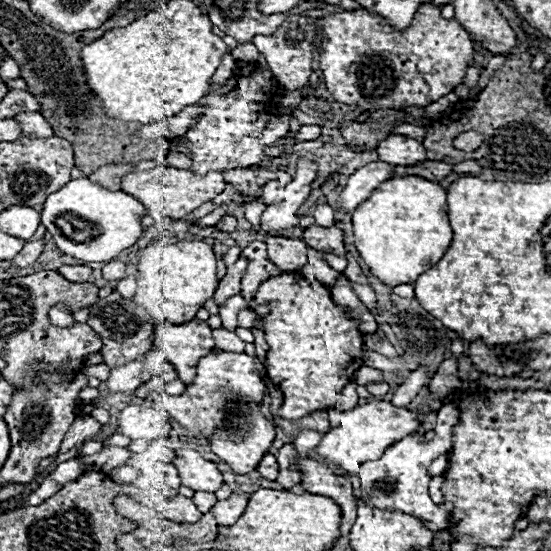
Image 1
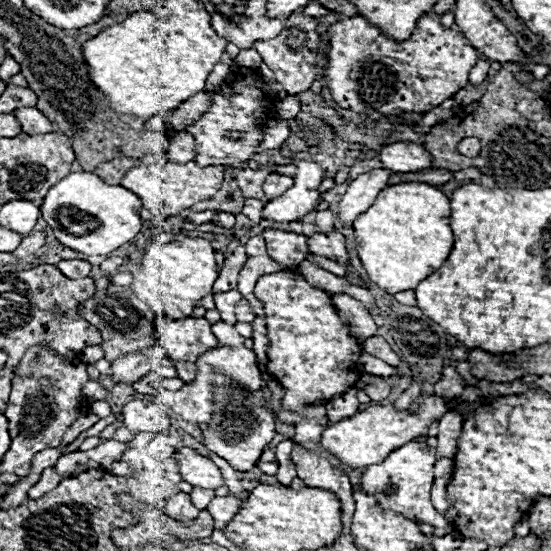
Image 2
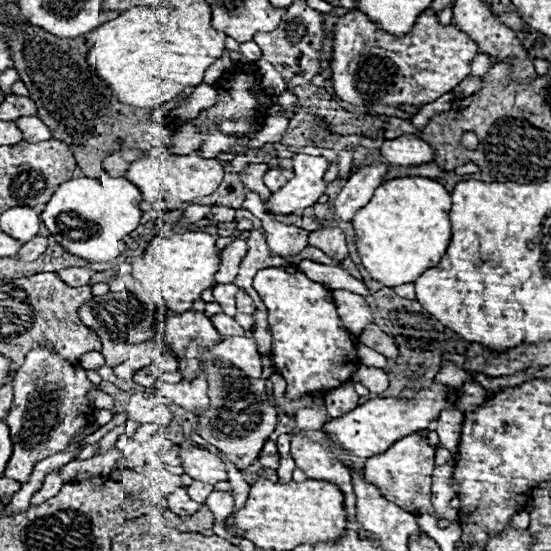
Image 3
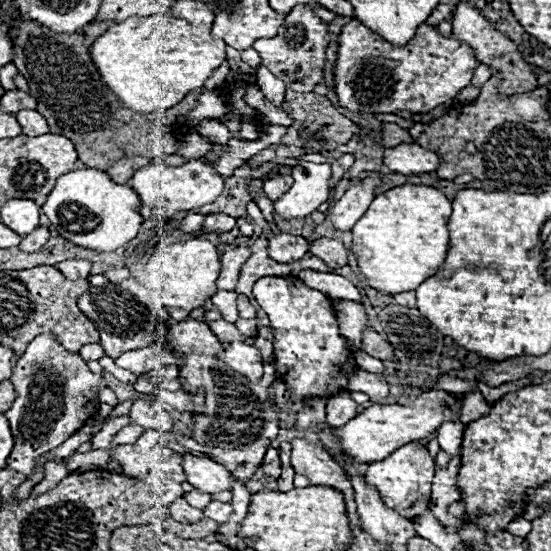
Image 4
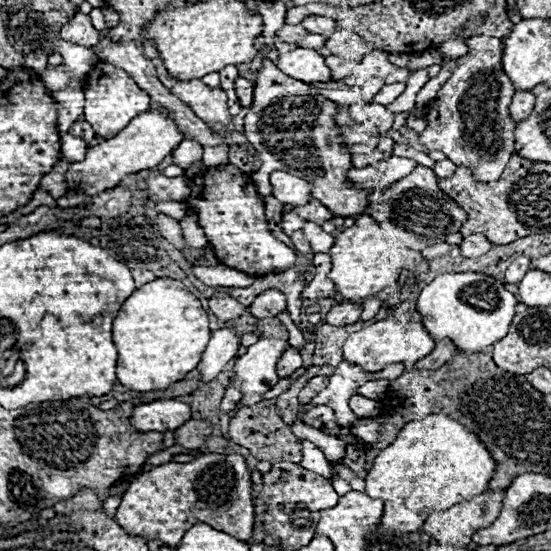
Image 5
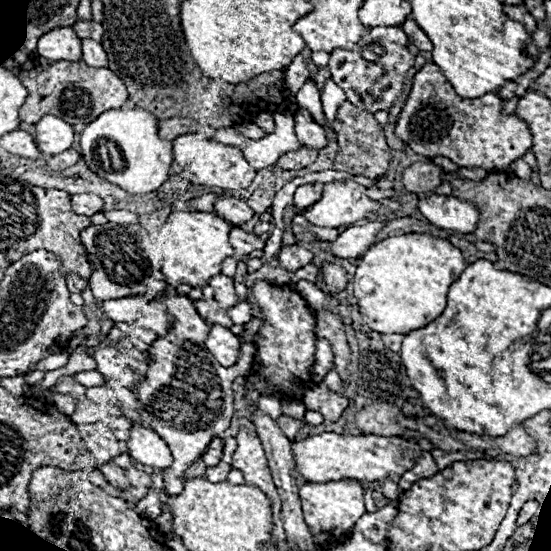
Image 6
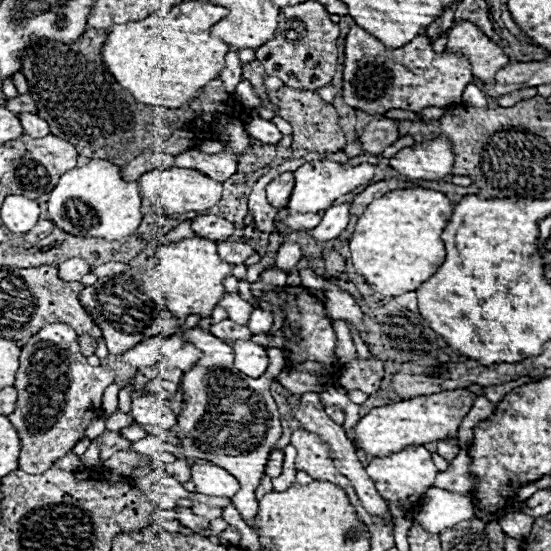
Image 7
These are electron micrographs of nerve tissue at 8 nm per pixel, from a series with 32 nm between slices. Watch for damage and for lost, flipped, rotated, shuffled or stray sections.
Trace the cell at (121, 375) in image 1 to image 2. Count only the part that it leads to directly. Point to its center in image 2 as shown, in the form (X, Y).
(129, 370)

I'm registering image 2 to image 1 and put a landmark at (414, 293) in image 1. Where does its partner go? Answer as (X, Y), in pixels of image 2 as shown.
(416, 298)

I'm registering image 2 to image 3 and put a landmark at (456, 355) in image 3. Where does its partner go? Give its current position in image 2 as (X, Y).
(456, 362)

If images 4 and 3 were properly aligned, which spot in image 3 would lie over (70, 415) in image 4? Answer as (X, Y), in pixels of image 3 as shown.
(70, 422)

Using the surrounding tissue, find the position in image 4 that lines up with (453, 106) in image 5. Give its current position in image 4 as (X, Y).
(70, 410)

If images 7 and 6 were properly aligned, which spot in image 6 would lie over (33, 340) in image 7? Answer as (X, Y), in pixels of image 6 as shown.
(25, 258)

